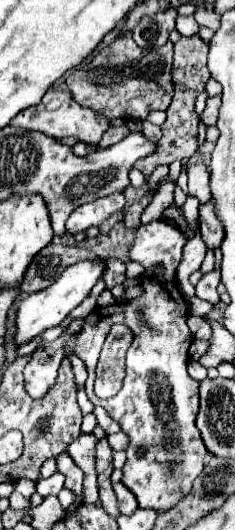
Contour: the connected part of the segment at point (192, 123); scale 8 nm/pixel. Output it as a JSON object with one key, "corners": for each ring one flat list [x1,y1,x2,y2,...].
{"corners":[[198,33,190,37,182,37,176,43,176,53,174,53,174,65,172,65,172,85,174,85,174,99,168,107,168,117,162,125,162,139,158,143,158,149,134,163,136,169,140,169,144,175,150,175,158,165,170,165,174,159,184,159,192,157,196,153,196,135,198,135,198,113,194,111,194,101,196,97,204,91,204,81,210,79,210,71,206,67,206,57,208,57,208,41,204,41]]}

